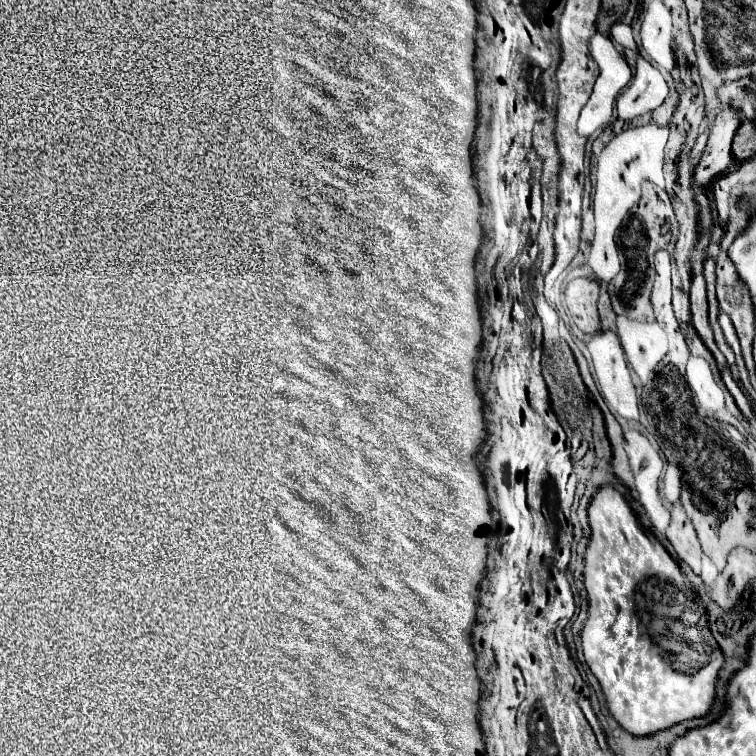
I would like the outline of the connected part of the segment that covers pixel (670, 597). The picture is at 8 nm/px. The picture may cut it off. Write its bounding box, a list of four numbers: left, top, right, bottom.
[582,486,724,736]

